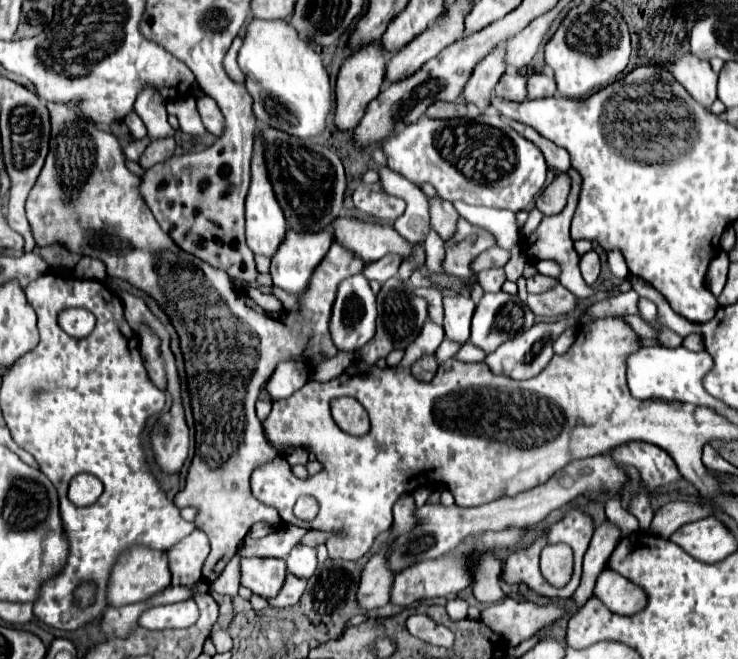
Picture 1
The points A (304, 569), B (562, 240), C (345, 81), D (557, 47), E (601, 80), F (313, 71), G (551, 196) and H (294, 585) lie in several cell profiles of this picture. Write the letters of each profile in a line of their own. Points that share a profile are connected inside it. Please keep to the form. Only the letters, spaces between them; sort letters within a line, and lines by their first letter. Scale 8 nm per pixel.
A
B
C
D E
F
G
H

